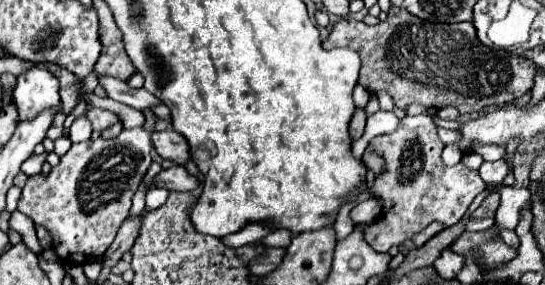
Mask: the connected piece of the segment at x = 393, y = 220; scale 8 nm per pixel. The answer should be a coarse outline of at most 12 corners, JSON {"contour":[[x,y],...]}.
{"contour":[[428,114],[404,116],[370,144],[388,172],[366,228],[378,252],[432,222],[454,226],[486,188],[446,166]]}

